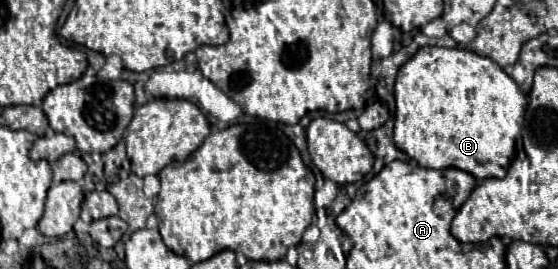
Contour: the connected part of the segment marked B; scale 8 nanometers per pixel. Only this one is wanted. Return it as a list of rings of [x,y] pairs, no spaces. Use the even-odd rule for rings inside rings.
[[[422,47],[416,55],[406,61],[396,77],[394,85],[396,99],[396,127],[394,143],[408,157],[416,159],[420,167],[448,169],[456,167],[468,171],[476,179],[504,177],[516,151],[516,137],[524,123],[524,111],[528,97],[520,91],[512,77],[492,61],[490,57],[476,55],[470,49],[448,49],[448,47]]]

